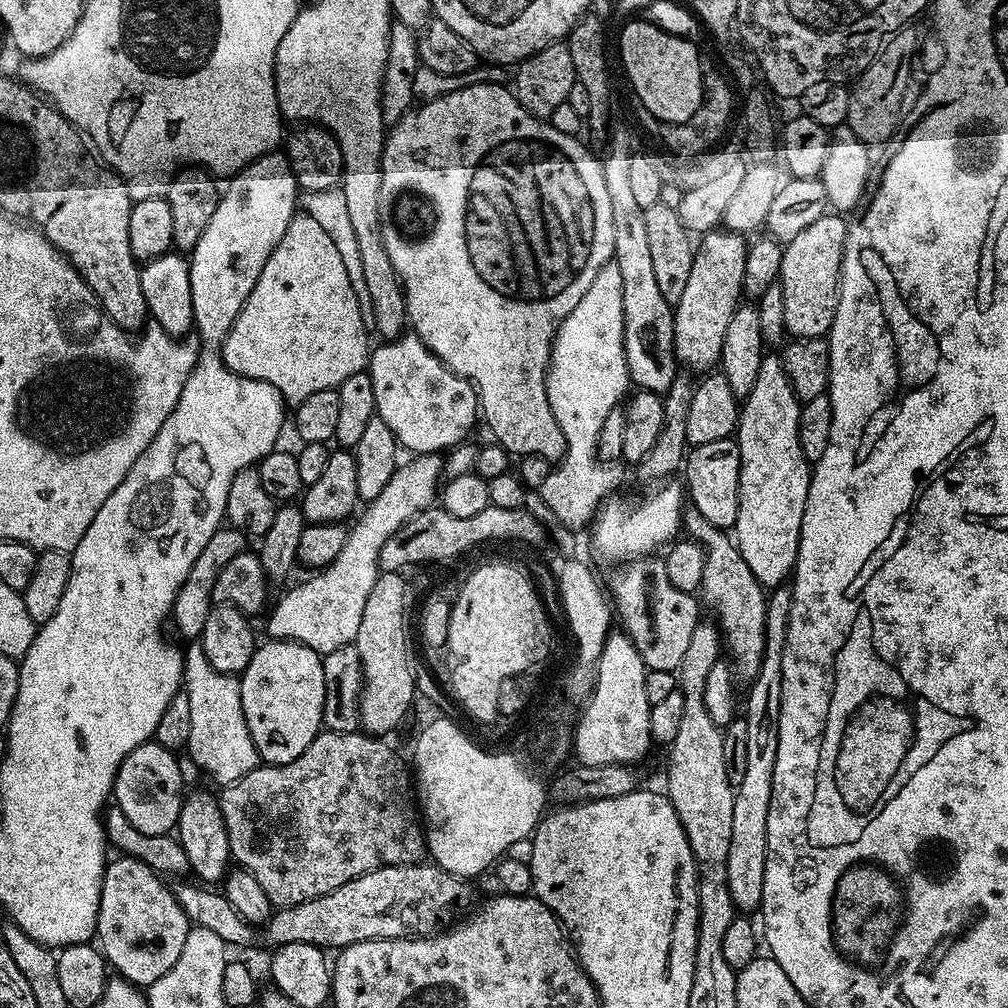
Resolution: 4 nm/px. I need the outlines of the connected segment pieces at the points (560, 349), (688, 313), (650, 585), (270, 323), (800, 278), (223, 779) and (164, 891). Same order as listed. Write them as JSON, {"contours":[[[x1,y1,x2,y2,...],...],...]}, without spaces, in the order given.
{"contours":[[[609,262,598,270,598,278,594,278,590,290,582,294,582,302,578,302,560,323,556,337,552,339,552,355,548,357,544,385,550,410,560,429,568,435,564,456,558,466,549,471,546,482,542,482,538,491,544,503,550,506,556,523,580,534,584,527,587,529,595,521,601,504,619,489,616,487,625,471,615,463,602,462,598,452,602,422,606,414,625,399,630,388,624,353,621,271,616,263]],[[717,230,705,232,699,237,698,247,694,251,694,262,690,268,690,279,673,311,672,346,676,350,677,361,693,373,707,373,720,363,726,325,742,300,747,253,745,237,736,232]],[[645,554,634,560,617,563,608,580,607,591,615,615,616,612,620,615,619,627,634,642,645,669,676,672,682,657,686,655,690,637,694,635,694,626,702,619,702,608,693,593,683,592,671,585,663,559,652,558]],[[310,214,300,215,293,215,282,242,266,258,266,266,262,266,262,274,258,274,258,282,254,282,254,290,250,290,250,298,246,298,222,349,224,364,230,370,270,382,292,406,310,398,310,394,318,394,318,390,339,388,350,374,365,371,370,355,366,317,358,306,354,286,350,286,342,254]],[[825,214,818,222,810,222,798,238,783,245,784,257,779,285,786,298,787,335,792,338,827,337,836,317,836,302,840,287,840,267,848,224,840,214]],[[199,642,189,643,187,647,183,649,184,674,182,677,182,691,184,691,184,693,190,698,190,738,188,739,188,747,186,749,187,755,196,763,197,769,204,771,205,768,205,770,217,780,217,785,223,786,225,784,233,784,235,780,242,778,250,770,261,767,262,764,258,750,254,746,254,742,248,733,248,727,246,726,246,714,242,714,242,694,240,693,239,679,235,676,227,676,218,670,214,670,214,666,210,666,210,662,206,662,206,650,202,650,202,646]],[[120,854,115,858,104,870,95,939,117,977,147,986,158,982,178,962,190,921,176,900,175,891,164,885,167,883,159,872,133,856]]]}

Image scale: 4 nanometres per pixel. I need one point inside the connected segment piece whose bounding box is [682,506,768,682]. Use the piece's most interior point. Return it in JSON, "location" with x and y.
{"location":[740,602]}

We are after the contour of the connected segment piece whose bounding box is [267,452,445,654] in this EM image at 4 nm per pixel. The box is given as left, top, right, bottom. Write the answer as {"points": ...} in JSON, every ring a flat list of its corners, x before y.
{"points":[[425,452,408,459,412,460,405,464,403,461,396,467,382,494,367,501,365,508,368,509,355,517,356,525,348,528,348,537,342,550,338,550,338,558,323,570,309,575,312,577,302,581,297,588,290,589,273,606,267,633,271,639,296,640,321,654,355,641,358,625,362,622,362,610,366,610,366,598,370,598,370,590,374,590,376,577,381,573,382,546,386,546,386,542,403,524,410,522,410,518,433,507,442,484,443,455]]}

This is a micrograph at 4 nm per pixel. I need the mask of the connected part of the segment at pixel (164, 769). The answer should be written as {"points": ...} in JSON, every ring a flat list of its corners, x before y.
{"points":[[149,742,138,746,121,762,114,785,115,807,130,818,142,834,169,834,180,817,180,806,186,795,186,785,180,773,180,760,171,748]]}

